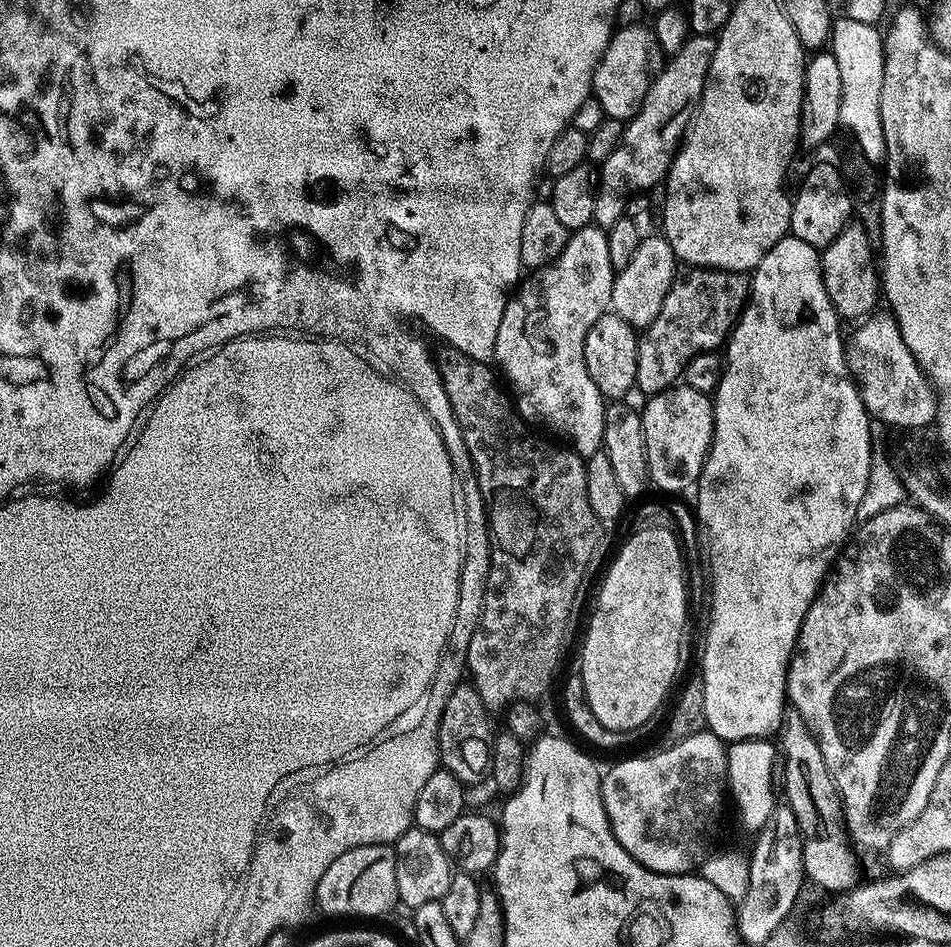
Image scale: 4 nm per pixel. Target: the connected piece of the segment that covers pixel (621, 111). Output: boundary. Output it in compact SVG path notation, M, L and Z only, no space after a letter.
M625 24L617 27L612 34L612 40L606 46L604 57L596 67L592 79L592 96L599 102L605 117L610 120L632 119L642 106L648 88L652 85L654 67L652 59L658 56L658 45L655 35L648 32L640 24Z

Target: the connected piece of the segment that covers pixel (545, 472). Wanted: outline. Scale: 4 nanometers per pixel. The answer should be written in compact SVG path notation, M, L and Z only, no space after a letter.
M444 346L437 356L435 353L434 363L446 390L455 431L456 428L460 431L459 439L472 459L488 521L488 577L484 605L480 622L470 638L466 672L469 677L472 675L472 687L478 690L482 702L490 710L507 709L509 704L519 700L536 702L556 676L556 667L564 652L564 639L568 636L568 623L572 620L572 607L602 531L600 520L594 510L590 510L590 498L586 498L588 465L585 457L573 452L571 447L559 448L531 432L533 429L516 411L509 393L500 389L497 373L491 367L488 369L485 361L470 358L455 346Z

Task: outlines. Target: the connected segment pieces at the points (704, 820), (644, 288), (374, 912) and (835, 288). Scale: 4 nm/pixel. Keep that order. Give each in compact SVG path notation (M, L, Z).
M707 730L694 734L677 744L661 747L661 749L661 752L656 752L653 756L632 756L629 760L618 761L609 772L603 773L600 793L604 799L604 809L608 815L614 838L618 838L622 850L626 850L626 854L630 854L630 858L634 858L652 872L661 872L667 876L686 876L695 873L701 864L713 855L712 847L716 844L716 835L720 832L720 819L724 816L724 796L726 800L728 792L728 750L725 741Z
M662 234L645 235L626 270L615 273L611 311L637 330L647 328L650 322L654 322L654 318L658 318L658 312L662 310L662 304L666 302L666 296L677 275L678 261L667 238Z
M387 844L358 846L342 854L322 874L316 887L315 903L334 916L384 916L398 904L396 850Z
M849 222L842 230L842 234L838 234L838 238L834 238L834 242L830 242L822 250L820 257L820 269L824 275L824 285L826 286L826 294L830 298L830 302L834 306L837 316L845 321L859 321L861 318L867 318L877 311L878 305L882 300L882 276L878 271L878 260L872 257L872 244L874 248L874 240L870 237L869 229L865 228L859 222Z

